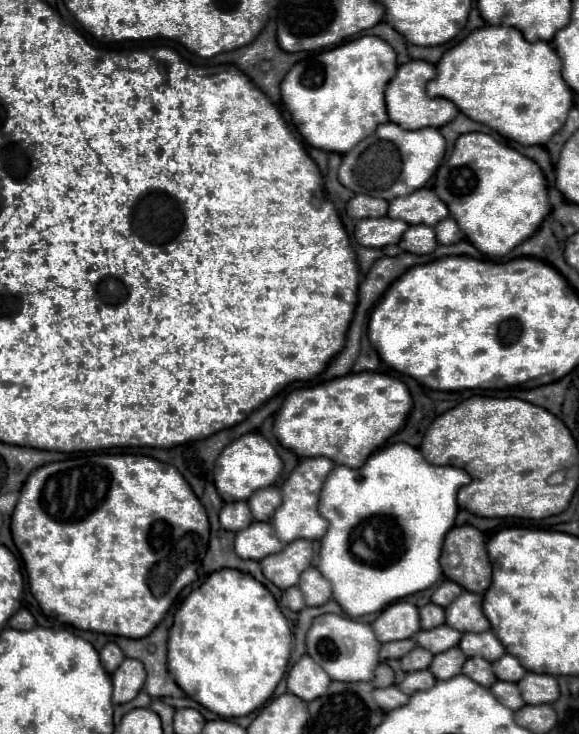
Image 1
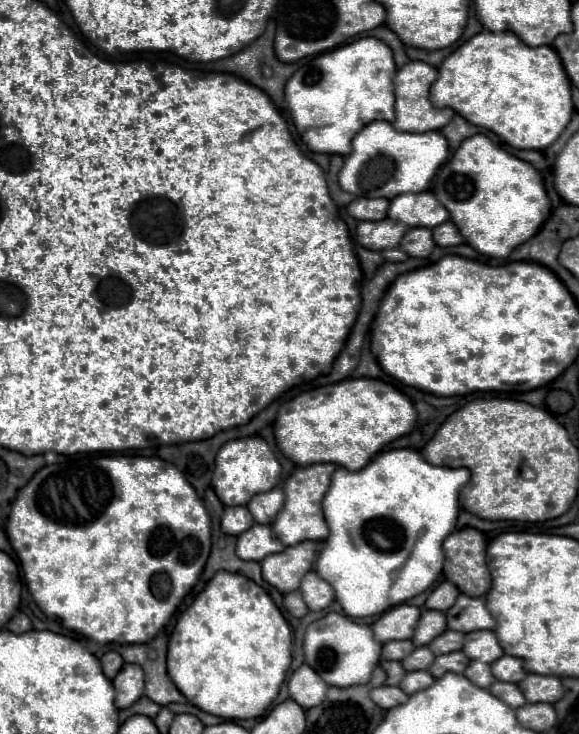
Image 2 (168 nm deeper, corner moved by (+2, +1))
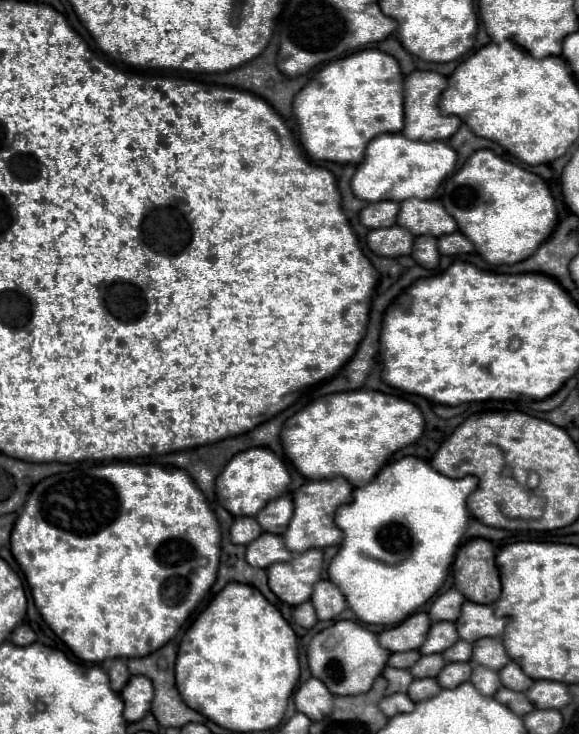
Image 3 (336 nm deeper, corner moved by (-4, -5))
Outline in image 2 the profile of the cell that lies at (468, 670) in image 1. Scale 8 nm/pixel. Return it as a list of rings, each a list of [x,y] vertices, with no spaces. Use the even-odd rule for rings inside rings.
[[[470,661],[470,665],[464,671],[464,677],[476,683],[478,687],[490,687],[494,683],[494,675],[488,663],[484,661]]]

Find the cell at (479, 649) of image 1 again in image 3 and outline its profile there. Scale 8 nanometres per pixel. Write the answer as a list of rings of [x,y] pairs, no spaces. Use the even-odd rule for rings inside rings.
[[[478,639],[474,643],[474,653],[472,661],[484,667],[490,667],[494,671],[500,671],[504,665],[510,663],[510,657],[502,645],[500,639]]]

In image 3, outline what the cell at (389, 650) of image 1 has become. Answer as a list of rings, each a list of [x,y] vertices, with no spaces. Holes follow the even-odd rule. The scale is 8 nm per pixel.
[[[406,651],[406,653],[392,653],[388,659],[390,667],[398,667],[398,669],[410,669],[416,661],[420,659],[418,651]]]

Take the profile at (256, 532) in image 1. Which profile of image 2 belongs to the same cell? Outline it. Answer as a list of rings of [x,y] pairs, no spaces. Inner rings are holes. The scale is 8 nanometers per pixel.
[[[254,523],[248,531],[244,531],[244,535],[238,537],[236,543],[236,555],[244,561],[262,561],[276,551],[284,551],[284,545],[276,539],[270,525]]]

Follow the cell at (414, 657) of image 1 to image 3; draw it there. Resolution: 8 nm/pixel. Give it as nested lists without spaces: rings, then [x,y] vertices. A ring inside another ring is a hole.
[[[422,655],[422,657],[416,661],[416,665],[410,667],[410,673],[412,673],[416,679],[436,677],[442,667],[444,667],[442,655]]]

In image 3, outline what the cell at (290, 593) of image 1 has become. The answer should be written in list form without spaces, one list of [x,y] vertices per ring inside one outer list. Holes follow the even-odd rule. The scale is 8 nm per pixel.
[[[304,601],[302,605],[296,605],[296,607],[292,609],[292,619],[294,619],[300,627],[306,627],[306,629],[314,627],[314,623],[316,623],[316,613],[314,613],[314,607],[310,605],[310,601]]]

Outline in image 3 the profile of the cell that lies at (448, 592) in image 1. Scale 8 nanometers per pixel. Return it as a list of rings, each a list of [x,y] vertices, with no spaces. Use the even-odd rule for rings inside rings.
[[[452,587],[446,593],[442,593],[440,597],[436,597],[428,615],[432,621],[456,621],[462,603],[464,603],[464,595]]]

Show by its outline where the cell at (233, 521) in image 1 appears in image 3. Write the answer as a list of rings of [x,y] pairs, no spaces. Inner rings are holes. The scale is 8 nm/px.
[[[236,517],[232,527],[230,527],[232,543],[240,543],[240,545],[248,545],[260,533],[262,533],[262,529],[260,529],[260,525],[256,523],[254,517]]]

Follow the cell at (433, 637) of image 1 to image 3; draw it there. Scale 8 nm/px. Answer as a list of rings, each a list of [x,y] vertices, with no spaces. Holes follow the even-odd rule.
[[[456,641],[450,649],[446,649],[444,653],[442,653],[442,657],[444,657],[444,661],[446,663],[454,663],[454,661],[470,661],[470,657],[472,657],[472,645],[468,643],[468,641]]]

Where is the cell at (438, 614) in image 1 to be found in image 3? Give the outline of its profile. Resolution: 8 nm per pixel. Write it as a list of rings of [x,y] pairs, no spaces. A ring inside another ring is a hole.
[[[450,621],[432,623],[430,633],[428,633],[428,637],[426,637],[420,653],[422,655],[442,653],[450,645],[454,645],[454,641],[458,641],[458,631],[456,631],[456,625],[454,623],[450,623]]]

